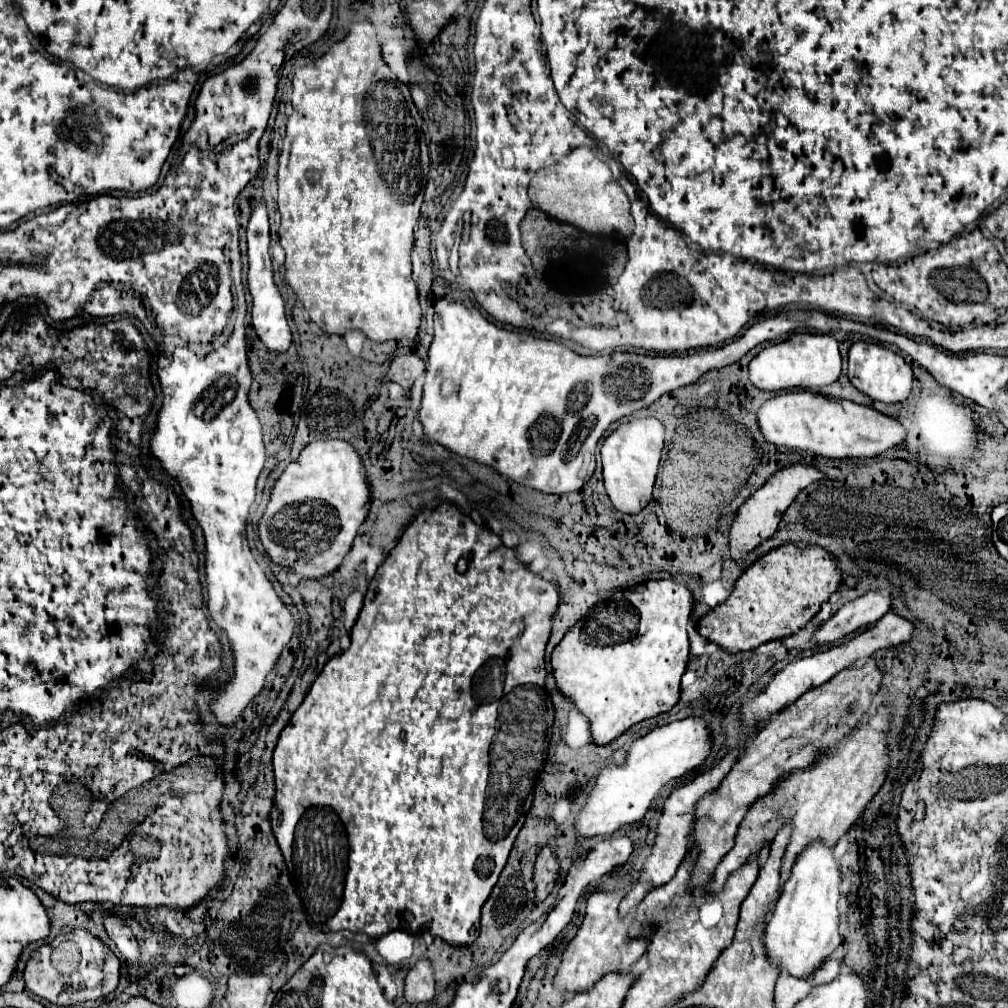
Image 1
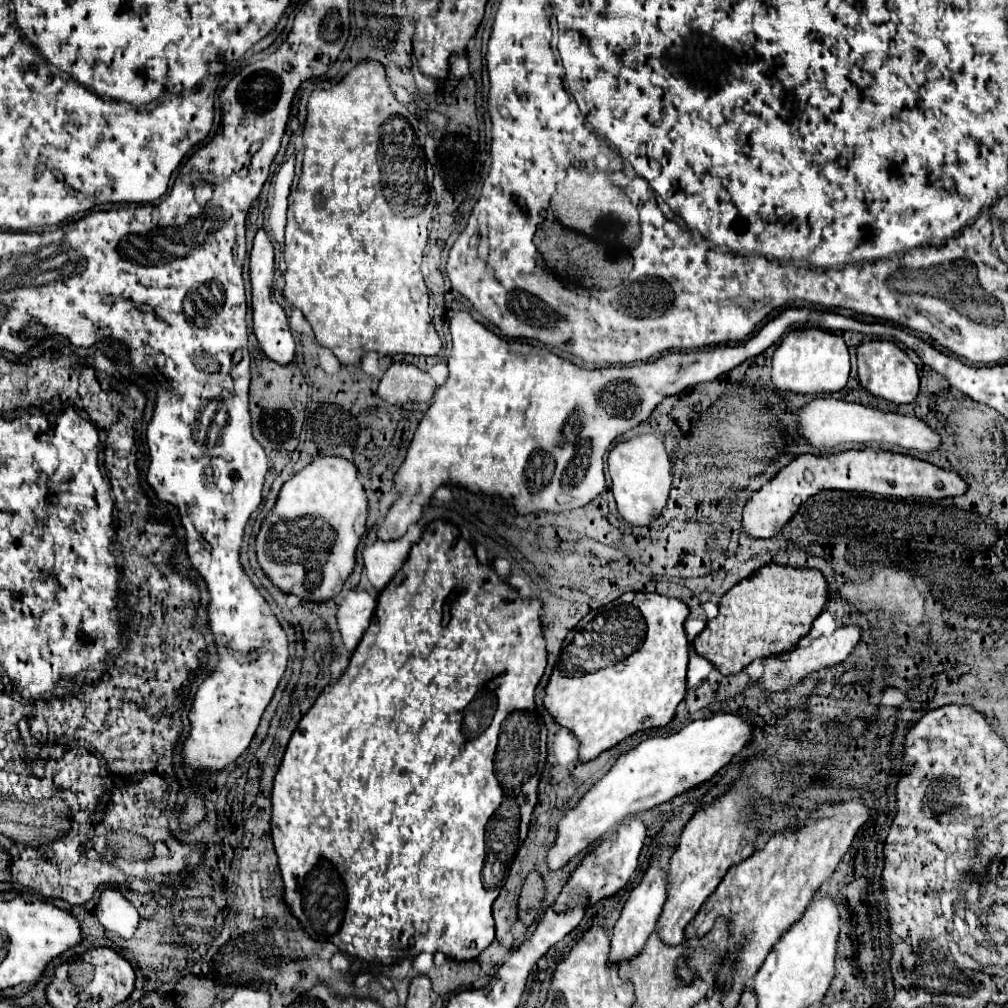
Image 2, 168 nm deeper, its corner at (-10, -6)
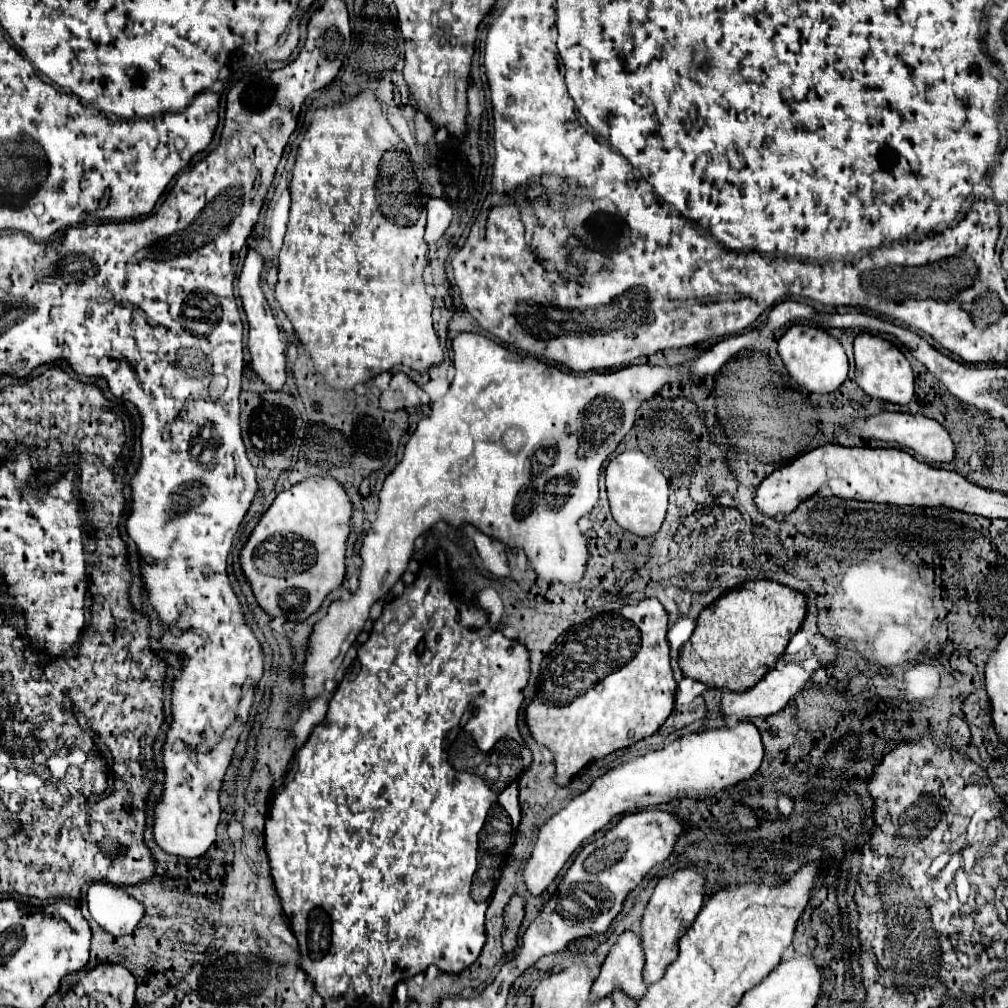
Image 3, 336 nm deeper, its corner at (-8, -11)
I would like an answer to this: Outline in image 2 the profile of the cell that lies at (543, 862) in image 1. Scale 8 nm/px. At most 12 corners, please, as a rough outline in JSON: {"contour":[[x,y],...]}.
{"contour":[[538,871],[520,893],[520,919],[526,927],[540,915],[546,885]]}

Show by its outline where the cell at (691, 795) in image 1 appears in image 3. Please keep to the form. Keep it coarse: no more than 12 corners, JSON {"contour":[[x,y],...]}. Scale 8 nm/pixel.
{"contour":[[624,932],[592,984],[590,1002],[614,990],[640,1000],[644,952]]}

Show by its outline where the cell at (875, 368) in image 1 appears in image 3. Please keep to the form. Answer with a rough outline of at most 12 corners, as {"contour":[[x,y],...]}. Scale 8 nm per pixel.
{"contour":[[874,334],[854,338],[856,382],[872,398],[908,404],[906,356]]}

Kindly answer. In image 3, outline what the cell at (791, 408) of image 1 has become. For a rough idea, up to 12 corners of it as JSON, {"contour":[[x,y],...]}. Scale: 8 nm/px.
{"contour":[[882,412],[848,422],[864,438],[898,442],[930,464],[950,462],[948,430],[926,416]]}

